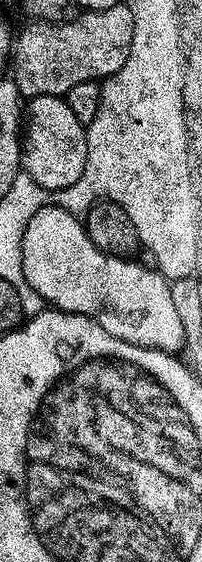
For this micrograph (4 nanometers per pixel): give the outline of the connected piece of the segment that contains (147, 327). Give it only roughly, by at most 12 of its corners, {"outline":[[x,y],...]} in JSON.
{"outline":[[58,205],[25,225],[26,286],[133,345],[183,351],[169,280]]}

